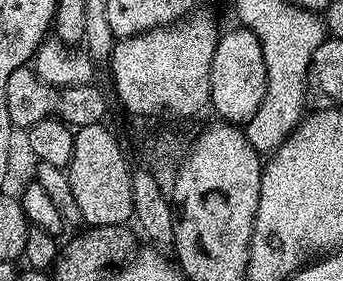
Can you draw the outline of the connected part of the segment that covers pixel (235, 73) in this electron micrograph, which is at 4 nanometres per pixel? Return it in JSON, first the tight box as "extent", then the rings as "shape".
{"extent":[210,27,266,126],"shape":[[[238,27],[221,34],[216,43],[216,55],[212,55],[210,68],[210,103],[221,120],[232,125],[245,126],[246,122],[256,115],[256,107],[260,107],[260,99],[264,99],[266,90],[266,68],[264,67],[264,51],[260,47],[260,39],[251,29]]]}

